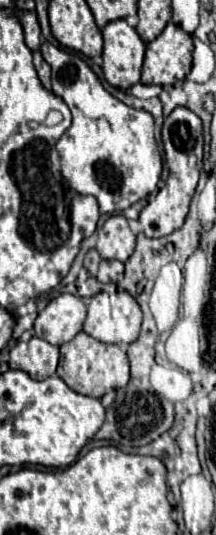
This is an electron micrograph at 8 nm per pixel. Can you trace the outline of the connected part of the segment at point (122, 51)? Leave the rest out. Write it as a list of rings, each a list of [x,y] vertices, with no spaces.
[[[125,20],[109,22],[103,28],[103,74],[111,86],[131,88],[141,78],[145,42]]]

